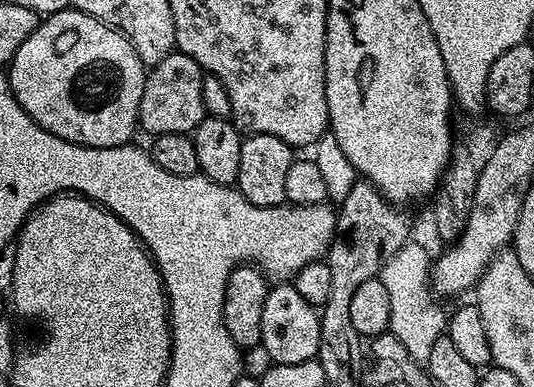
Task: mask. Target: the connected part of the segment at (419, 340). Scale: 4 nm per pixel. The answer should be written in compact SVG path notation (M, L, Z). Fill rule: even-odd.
M408 241L378 273L381 285L389 292L389 305L391 306L391 321L393 332L397 340L405 345L406 352L414 362L426 364L427 358L432 352L433 345L447 330L448 312L442 311L435 302L436 296L431 290L431 268L433 255L430 255L421 244L416 241Z

